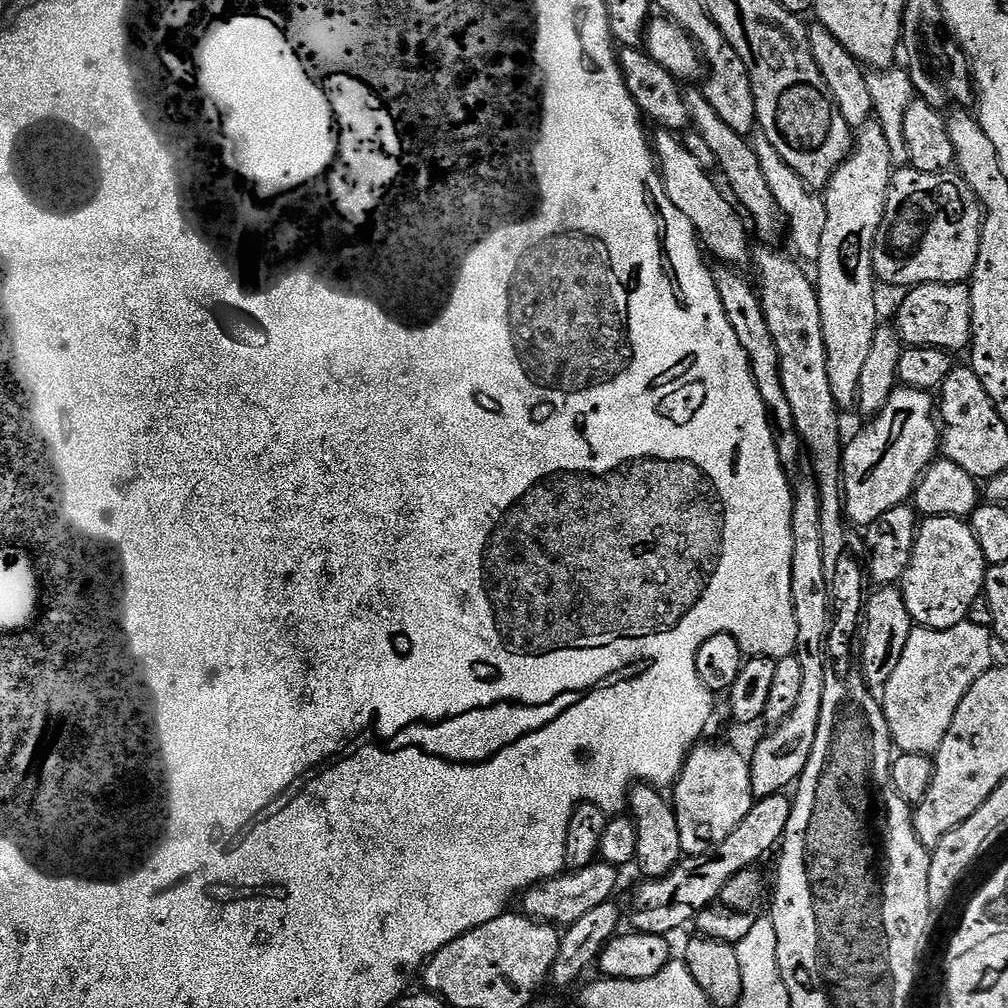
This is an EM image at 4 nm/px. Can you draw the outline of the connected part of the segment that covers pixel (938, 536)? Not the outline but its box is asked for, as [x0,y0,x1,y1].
[898,516,989,630]

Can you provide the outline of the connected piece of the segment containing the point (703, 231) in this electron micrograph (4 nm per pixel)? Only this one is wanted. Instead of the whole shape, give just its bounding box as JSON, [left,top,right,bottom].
[654,130,750,266]

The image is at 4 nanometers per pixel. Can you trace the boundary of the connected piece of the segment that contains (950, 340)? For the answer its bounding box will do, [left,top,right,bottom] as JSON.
[894,283,972,354]

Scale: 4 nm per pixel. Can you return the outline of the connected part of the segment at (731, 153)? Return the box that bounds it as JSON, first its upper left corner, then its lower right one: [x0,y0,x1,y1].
[684,87,786,241]

